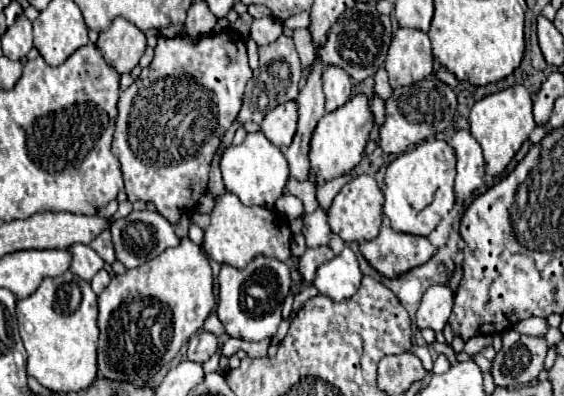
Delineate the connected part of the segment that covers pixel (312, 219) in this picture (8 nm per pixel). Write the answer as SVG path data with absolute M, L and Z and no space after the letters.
M321 209L303 217L303 235L307 239L307 247L327 245L329 233L331 233L331 229L327 225L327 215Z

